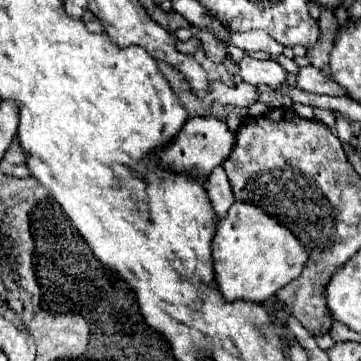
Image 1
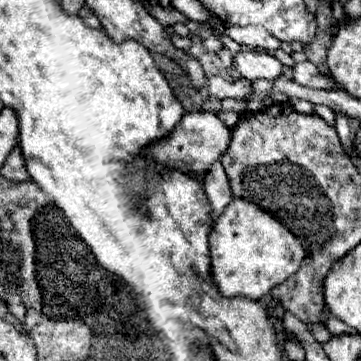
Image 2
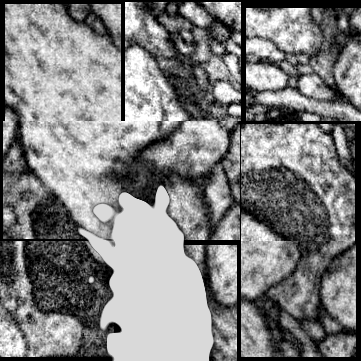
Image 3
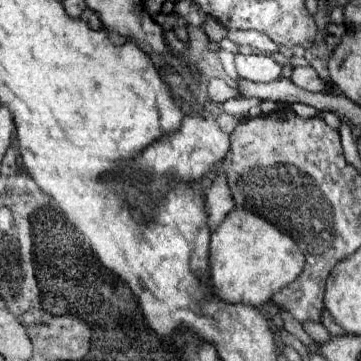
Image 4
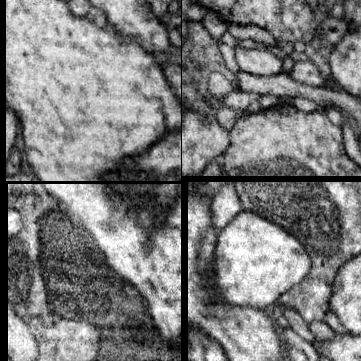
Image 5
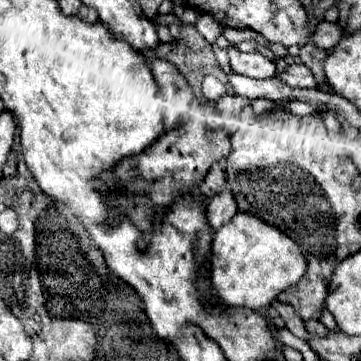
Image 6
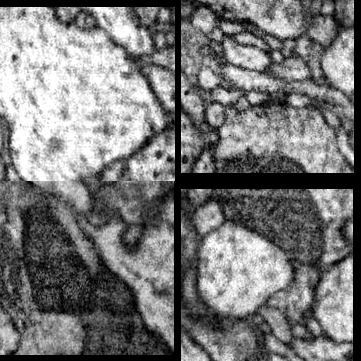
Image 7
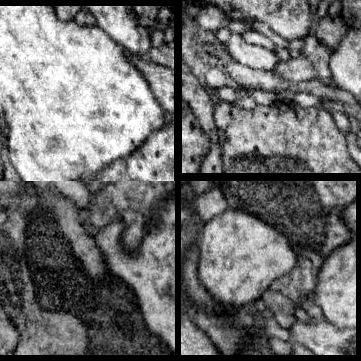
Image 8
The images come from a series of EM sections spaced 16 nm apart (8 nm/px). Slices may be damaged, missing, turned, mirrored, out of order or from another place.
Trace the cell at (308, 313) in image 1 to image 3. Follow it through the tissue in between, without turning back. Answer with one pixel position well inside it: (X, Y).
(287, 172)

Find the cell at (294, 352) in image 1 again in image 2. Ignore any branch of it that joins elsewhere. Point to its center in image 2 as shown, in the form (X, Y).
(295, 350)

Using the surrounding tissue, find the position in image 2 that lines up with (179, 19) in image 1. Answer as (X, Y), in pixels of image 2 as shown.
(177, 14)

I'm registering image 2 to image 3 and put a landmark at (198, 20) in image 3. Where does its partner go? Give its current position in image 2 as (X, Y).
(192, 13)

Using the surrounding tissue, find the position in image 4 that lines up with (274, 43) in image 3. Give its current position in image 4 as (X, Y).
(269, 36)

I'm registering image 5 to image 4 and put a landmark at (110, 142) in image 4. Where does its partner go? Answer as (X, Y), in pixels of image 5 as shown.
(116, 142)

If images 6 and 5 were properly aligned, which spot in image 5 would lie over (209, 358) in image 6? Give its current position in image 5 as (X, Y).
(212, 358)

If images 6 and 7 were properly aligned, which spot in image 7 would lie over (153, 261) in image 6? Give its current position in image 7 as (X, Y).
(142, 254)

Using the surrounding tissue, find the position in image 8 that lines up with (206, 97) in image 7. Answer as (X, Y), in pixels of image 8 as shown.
(214, 97)

